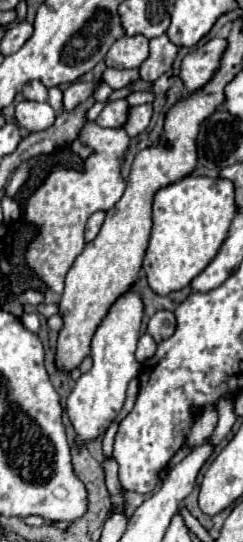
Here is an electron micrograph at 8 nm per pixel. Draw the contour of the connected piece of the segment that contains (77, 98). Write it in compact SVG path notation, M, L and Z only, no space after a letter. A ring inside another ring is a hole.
M72 82L66 90L64 90L64 98L62 98L62 112L70 112L74 110L78 104L82 104L90 94L94 94L96 82Z

